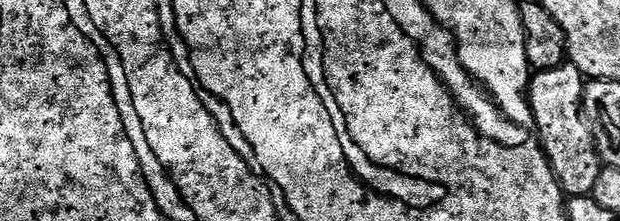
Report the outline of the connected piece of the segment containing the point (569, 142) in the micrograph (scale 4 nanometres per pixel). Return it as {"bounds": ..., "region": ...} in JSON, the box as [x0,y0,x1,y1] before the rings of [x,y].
{"bounds":[528,64,604,198],"region":[[[563,64],[551,70],[539,70],[531,77],[528,97],[538,126],[542,151],[562,186],[563,195],[584,198],[593,195],[596,180],[604,168],[590,126],[582,114],[584,75],[576,67]]]}

